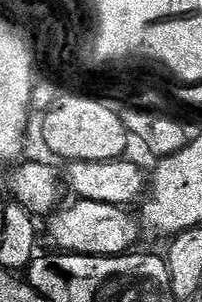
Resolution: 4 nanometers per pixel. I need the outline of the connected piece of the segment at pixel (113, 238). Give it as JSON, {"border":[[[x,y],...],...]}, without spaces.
{"border":[[[76,200],[75,205],[60,208],[50,214],[51,241],[56,250],[65,253],[80,253],[86,257],[120,257],[122,253],[134,250],[141,234],[138,220],[130,217],[121,205],[93,203]]]}

